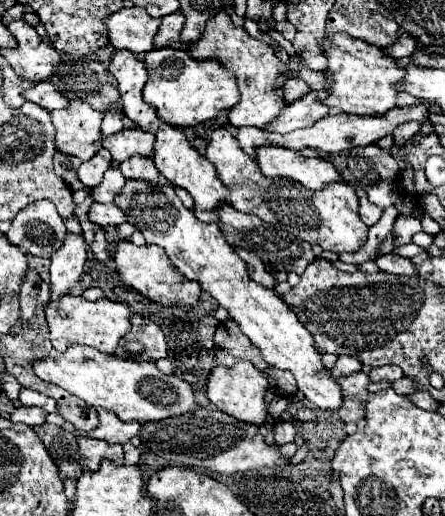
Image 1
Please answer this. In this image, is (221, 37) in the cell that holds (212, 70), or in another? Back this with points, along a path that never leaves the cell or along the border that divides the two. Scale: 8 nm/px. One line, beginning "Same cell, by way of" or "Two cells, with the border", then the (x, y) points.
Two cells, with the border (184, 49), (193, 59), (213, 58), (219, 61), (223, 67), (234, 73), (240, 91), (240, 101), (234, 107), (227, 110)

